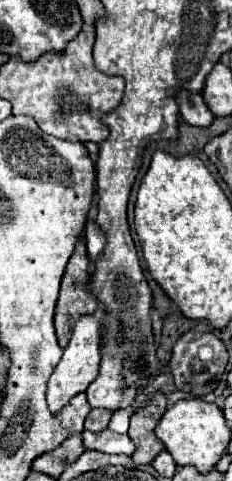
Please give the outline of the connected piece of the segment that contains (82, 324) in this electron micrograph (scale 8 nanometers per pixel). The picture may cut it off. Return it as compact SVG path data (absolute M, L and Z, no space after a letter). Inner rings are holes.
M93 314L79 316L79 320L73 326L71 340L69 340L67 348L63 350L61 360L59 360L57 368L53 370L49 382L47 382L47 404L49 404L51 412L59 412L75 394L85 392L87 384L91 384L91 380L95 380L95 376L99 374L101 334L103 334L103 326Z

